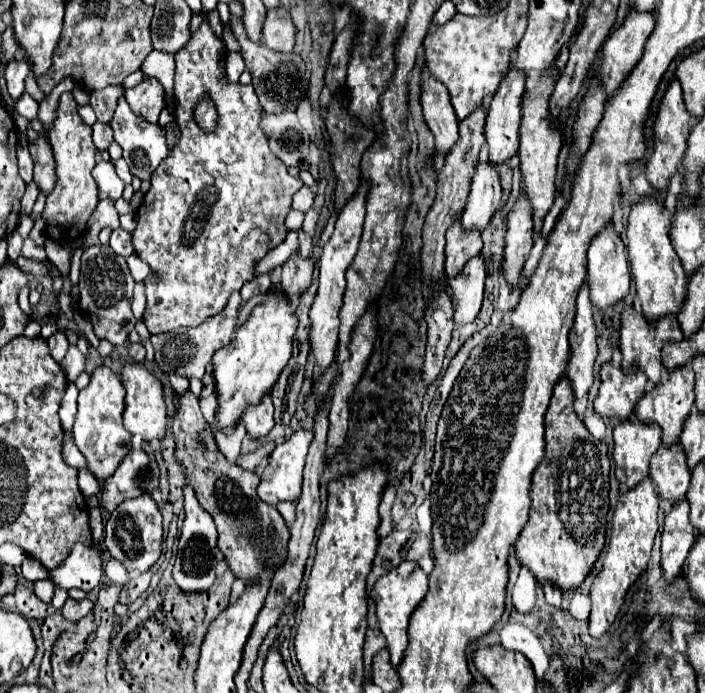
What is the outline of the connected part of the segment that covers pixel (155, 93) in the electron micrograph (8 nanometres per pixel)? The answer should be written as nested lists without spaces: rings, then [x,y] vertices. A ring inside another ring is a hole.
[[[146,78],[142,84],[126,90],[126,100],[136,116],[156,124],[158,114],[164,108],[164,88],[158,80]]]

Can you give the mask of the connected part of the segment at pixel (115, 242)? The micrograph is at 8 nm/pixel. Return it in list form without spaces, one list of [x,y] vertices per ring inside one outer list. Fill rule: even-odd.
[[[116,228],[110,236],[110,246],[116,254],[120,256],[132,256],[134,248],[132,248],[132,240],[130,240],[130,232],[126,232],[124,228]]]

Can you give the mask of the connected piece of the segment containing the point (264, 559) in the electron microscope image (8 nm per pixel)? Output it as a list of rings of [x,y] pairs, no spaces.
[[[192,392],[180,400],[180,408],[174,412],[172,432],[176,438],[176,458],[184,466],[186,480],[192,480],[200,504],[216,522],[218,548],[228,560],[232,572],[250,584],[266,564],[280,568],[280,564],[284,564],[284,552],[290,536],[288,526],[274,506],[264,504],[258,498],[256,488],[260,478],[254,472],[242,470],[238,464],[230,464],[220,454],[214,444],[214,434],[208,432],[208,424],[200,412],[198,398]]]

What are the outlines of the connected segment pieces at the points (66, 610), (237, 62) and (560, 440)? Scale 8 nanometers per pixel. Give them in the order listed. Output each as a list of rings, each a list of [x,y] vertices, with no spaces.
[[[68,598],[66,600],[66,604],[64,604],[64,608],[60,610],[62,612],[62,616],[66,618],[66,620],[72,620],[72,622],[76,622],[76,620],[80,620],[80,618],[84,618],[90,610],[92,610],[92,602],[86,598],[86,600],[72,600],[72,598]]]
[[[229,52],[227,55],[226,73],[230,82],[239,82],[239,77],[245,70],[246,65],[240,53]]]
[[[562,376],[556,382],[554,396],[546,414],[546,456],[532,476],[532,506],[530,520],[520,532],[516,542],[516,556],[526,564],[536,580],[542,584],[546,580],[556,582],[560,590],[572,590],[580,586],[594,566],[604,540],[606,540],[606,512],[608,512],[608,472],[610,460],[606,456],[606,444],[592,438],[582,420],[576,416],[574,408],[574,390],[570,380]]]

